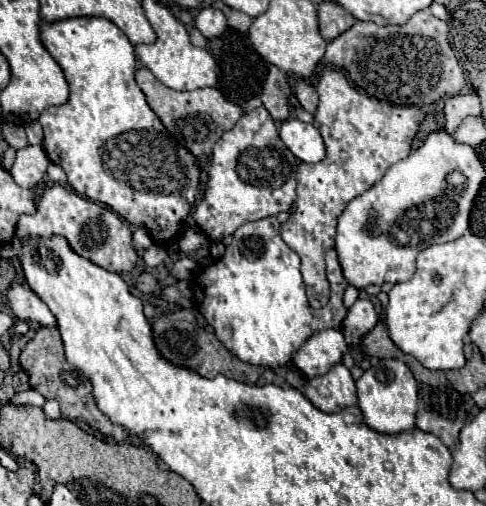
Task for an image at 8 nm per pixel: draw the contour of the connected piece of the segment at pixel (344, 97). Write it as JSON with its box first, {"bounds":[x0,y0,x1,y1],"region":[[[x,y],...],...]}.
{"bounds":[281,69,425,309],"region":[[[325,69],[321,73],[321,79],[315,85],[315,89],[319,93],[319,107],[317,107],[313,125],[319,131],[323,131],[327,155],[321,163],[301,163],[299,165],[295,213],[291,213],[289,219],[281,225],[281,235],[283,235],[283,241],[301,257],[301,275],[307,285],[309,303],[313,309],[319,309],[329,301],[325,253],[335,245],[335,225],[337,225],[339,215],[345,211],[345,207],[351,199],[355,199],[355,197],[363,195],[367,189],[371,189],[387,173],[387,169],[393,163],[405,159],[411,153],[411,143],[415,139],[415,133],[417,133],[419,123],[425,113],[415,105],[397,107],[397,105],[379,101],[375,97],[369,97],[365,91],[361,93],[341,71],[335,71],[335,69]]]}

